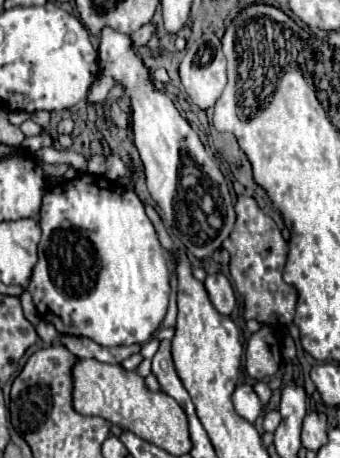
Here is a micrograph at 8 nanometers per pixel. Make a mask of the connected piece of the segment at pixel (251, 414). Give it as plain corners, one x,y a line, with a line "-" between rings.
240,385
232,395
232,403
234,403
236,413
250,423
254,423
256,417
262,413
262,403
258,395
254,393
252,385

